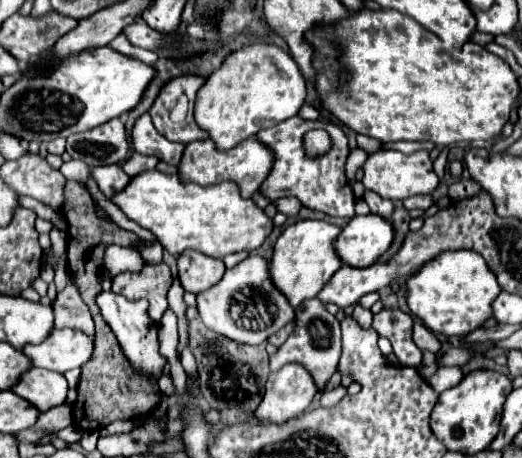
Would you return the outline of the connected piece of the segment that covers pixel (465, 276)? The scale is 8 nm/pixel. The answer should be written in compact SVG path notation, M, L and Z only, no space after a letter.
M448 250L424 262L418 272L406 278L408 308L432 332L444 336L464 336L474 332L490 318L490 302L500 294L492 270L470 250Z

